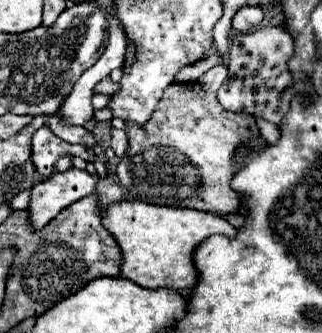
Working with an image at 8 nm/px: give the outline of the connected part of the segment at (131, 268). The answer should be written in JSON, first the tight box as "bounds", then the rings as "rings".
{"bounds":[103,201,237,291],"rings":[[[141,201],[111,203],[103,213],[103,227],[117,239],[123,253],[121,277],[147,289],[169,287],[173,291],[191,289],[197,283],[193,251],[203,239],[215,233],[225,237],[235,237],[237,233],[237,229],[225,221],[225,217],[195,209],[159,207]]]}

